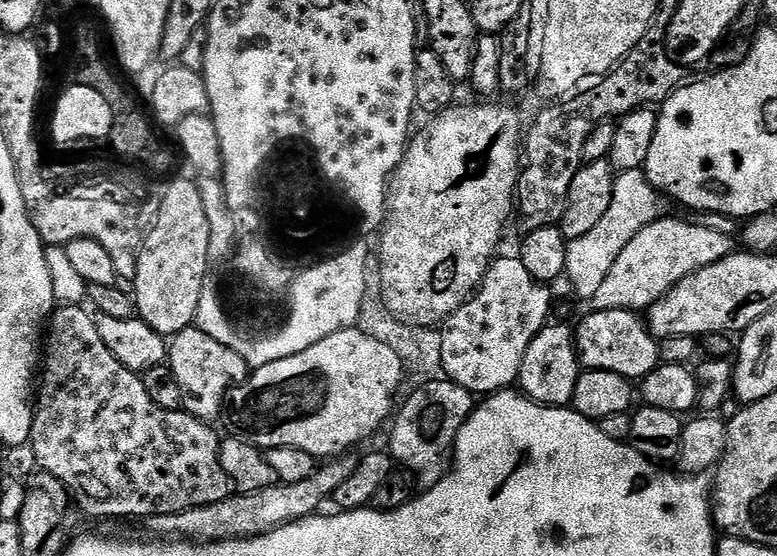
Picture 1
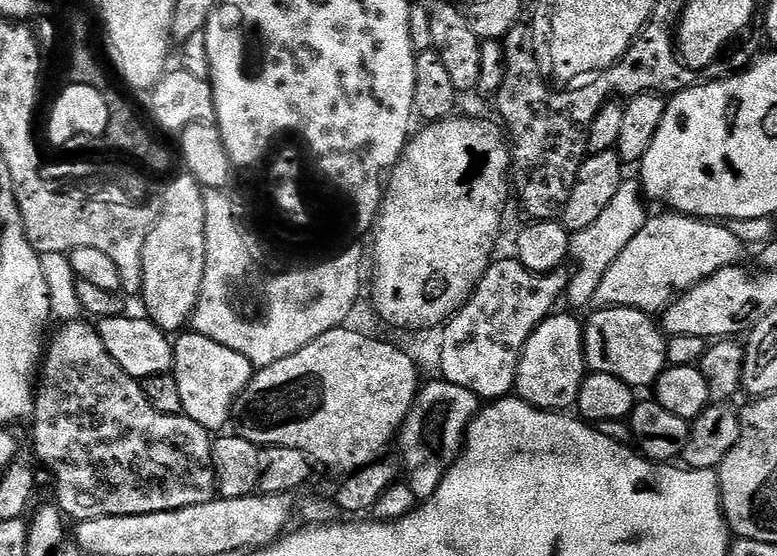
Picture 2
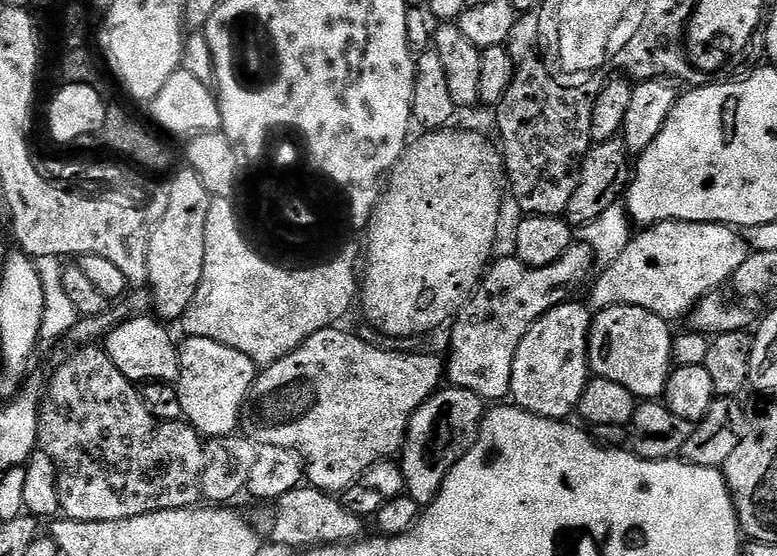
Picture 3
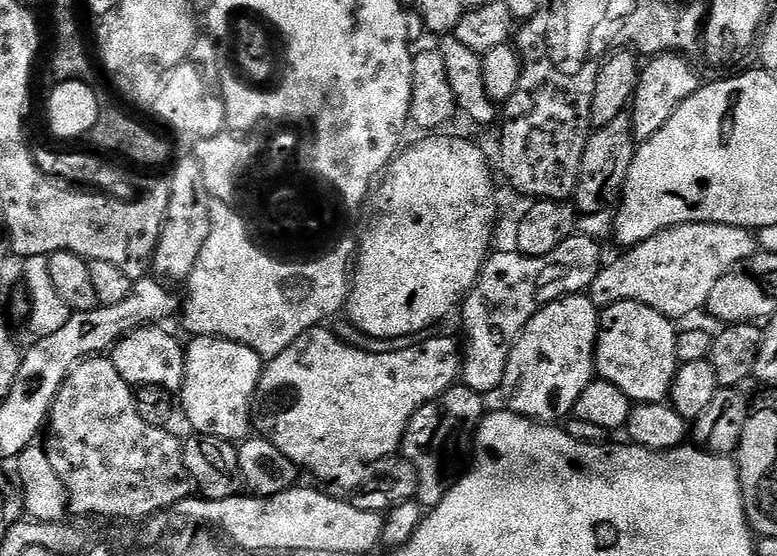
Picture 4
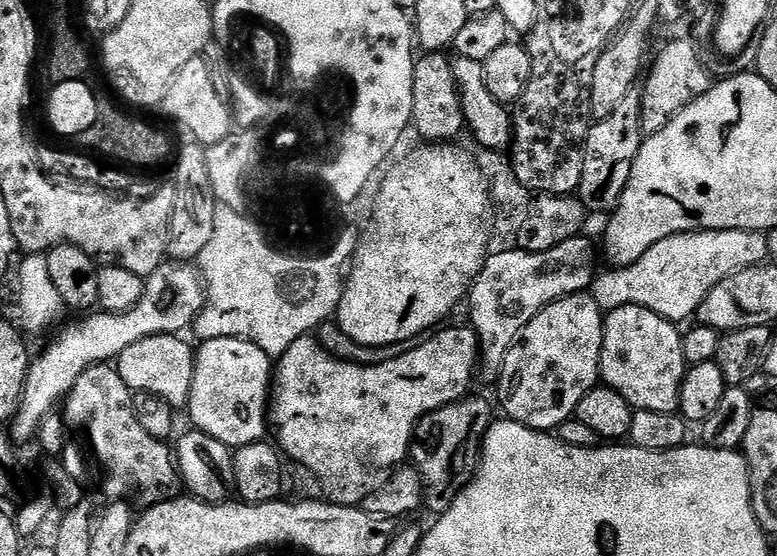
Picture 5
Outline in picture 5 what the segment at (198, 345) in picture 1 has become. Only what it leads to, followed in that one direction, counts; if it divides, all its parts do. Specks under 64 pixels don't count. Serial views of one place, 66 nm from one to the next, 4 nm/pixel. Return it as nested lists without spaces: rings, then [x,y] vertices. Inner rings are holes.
[[[214,338],[205,340],[195,349],[196,365],[192,371],[192,385],[188,395],[186,415],[197,432],[218,438],[233,450],[259,444],[270,428],[268,406],[270,381],[274,375],[273,357],[249,340]],[[200,347],[200,348],[199,348]]]

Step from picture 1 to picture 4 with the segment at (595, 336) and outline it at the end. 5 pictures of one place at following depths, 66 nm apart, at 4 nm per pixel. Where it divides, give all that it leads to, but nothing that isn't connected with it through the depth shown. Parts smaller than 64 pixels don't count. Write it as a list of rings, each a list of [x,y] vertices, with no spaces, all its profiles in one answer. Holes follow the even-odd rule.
[[[638,302],[611,304],[600,313],[600,329],[596,339],[596,376],[622,390],[636,404],[662,404],[672,395],[672,383],[676,377],[676,337],[678,328],[668,317],[642,306]]]

